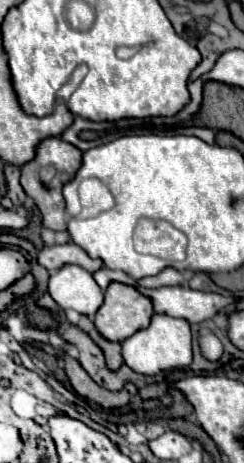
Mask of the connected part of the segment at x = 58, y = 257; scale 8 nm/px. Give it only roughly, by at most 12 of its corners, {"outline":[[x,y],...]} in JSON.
{"outline":[[73,243],[43,247],[37,263],[47,271],[75,263],[89,273],[101,269]]}

